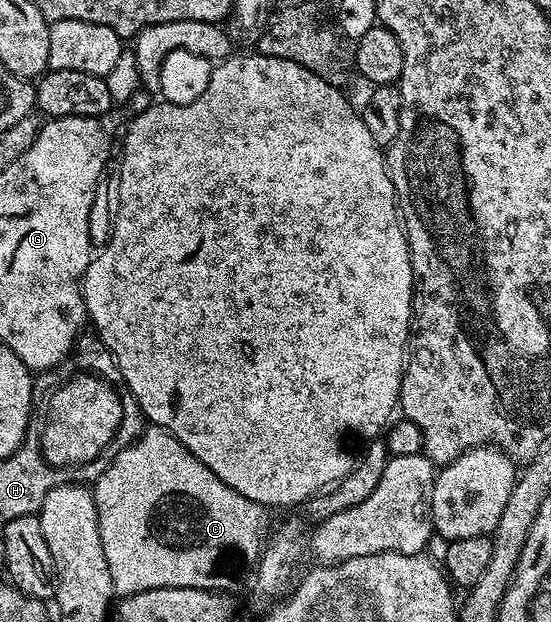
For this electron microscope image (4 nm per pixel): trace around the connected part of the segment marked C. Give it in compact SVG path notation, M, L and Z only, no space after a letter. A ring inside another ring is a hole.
M148 425L142 436L118 451L108 461L103 469L103 474L93 484L93 493L95 495L95 504L97 506L97 520L99 521L99 531L101 532L101 544L105 548L105 560L109 560L109 572L113 576L116 595L126 596L145 592L149 588L201 588L202 590L217 590L220 592L234 591L234 586L243 578L243 573L250 571L258 563L259 555L265 545L263 538L263 514L265 507L241 496L241 492L233 492L225 480L213 476L189 448L182 446L179 441L167 430L162 430L160 426Z

